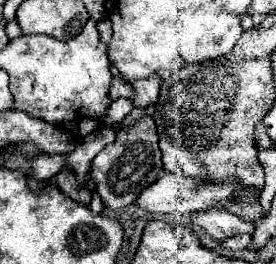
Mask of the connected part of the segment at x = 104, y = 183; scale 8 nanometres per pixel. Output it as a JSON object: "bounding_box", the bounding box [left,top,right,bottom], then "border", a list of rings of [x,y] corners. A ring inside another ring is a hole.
{"bounding_box":[89,115,163,209],"border":[[[143,115],[137,123],[123,127],[115,141],[105,145],[105,149],[93,159],[89,177],[95,181],[101,201],[109,209],[121,209],[133,203],[143,189],[151,185],[151,167],[163,167],[157,125],[149,115]]]}

